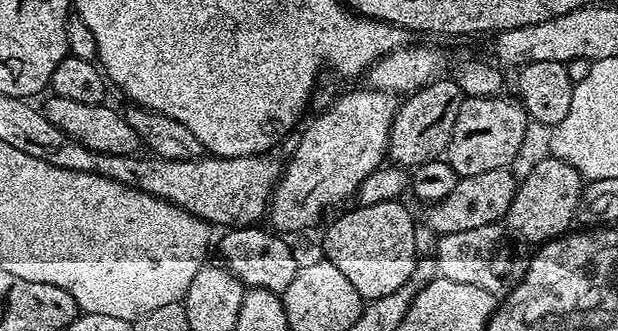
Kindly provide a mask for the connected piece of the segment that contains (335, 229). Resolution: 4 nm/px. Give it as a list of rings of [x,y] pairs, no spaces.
[[[397,200],[369,206],[353,205],[353,210],[337,213],[324,234],[323,257],[358,288],[361,299],[371,300],[398,292],[398,288],[410,280],[410,272],[414,272],[418,261],[416,222],[402,203]]]

